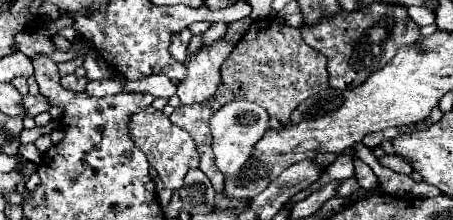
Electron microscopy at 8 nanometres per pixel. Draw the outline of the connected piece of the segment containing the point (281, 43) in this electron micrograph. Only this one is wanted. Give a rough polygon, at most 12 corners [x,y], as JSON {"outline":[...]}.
{"outline":[[253,21],[221,65],[217,93],[177,107],[217,195],[225,179],[209,119],[247,99],[281,123],[329,87],[301,27]]}

